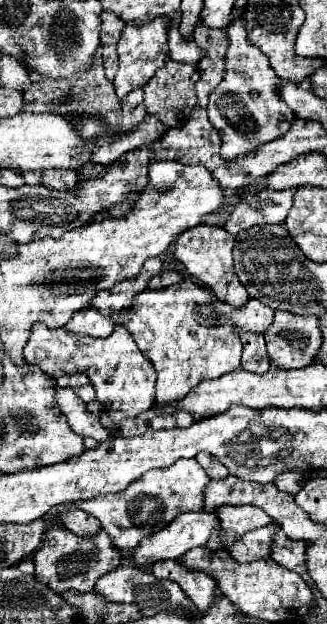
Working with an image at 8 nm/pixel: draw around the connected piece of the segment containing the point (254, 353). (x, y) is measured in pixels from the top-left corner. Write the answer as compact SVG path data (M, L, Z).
M241 334L243 338L243 356L241 356L241 368L249 372L267 372L269 370L269 358L265 350L265 340L259 334Z

